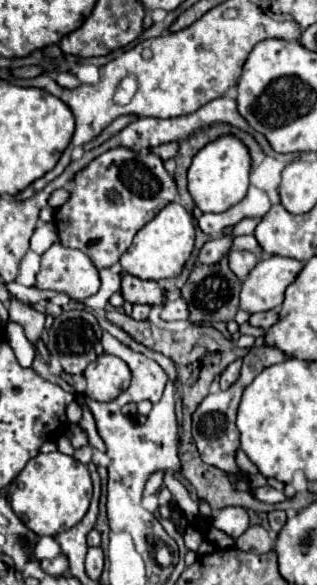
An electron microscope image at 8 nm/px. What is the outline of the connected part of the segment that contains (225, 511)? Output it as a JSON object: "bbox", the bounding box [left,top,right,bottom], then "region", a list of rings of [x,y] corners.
{"bbox":[211,508,249,538],"region":[[[221,508],[211,524],[223,532],[227,532],[229,536],[237,538],[241,536],[247,528],[249,528],[249,516],[247,516],[247,510],[245,508]]]}

